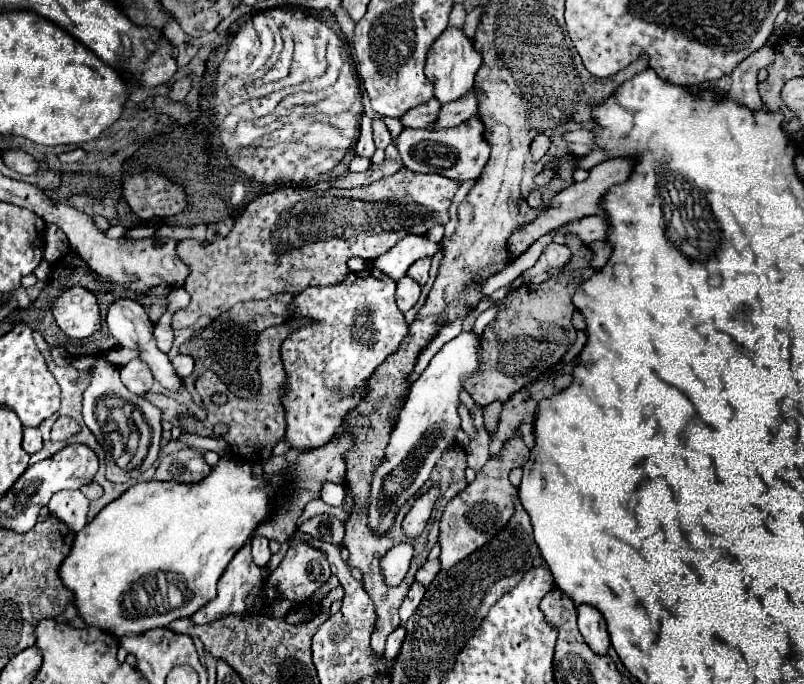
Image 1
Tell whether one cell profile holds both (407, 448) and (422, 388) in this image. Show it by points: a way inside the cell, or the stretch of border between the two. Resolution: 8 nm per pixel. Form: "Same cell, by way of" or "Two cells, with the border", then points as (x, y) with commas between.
Same cell, by way of (408, 418)

